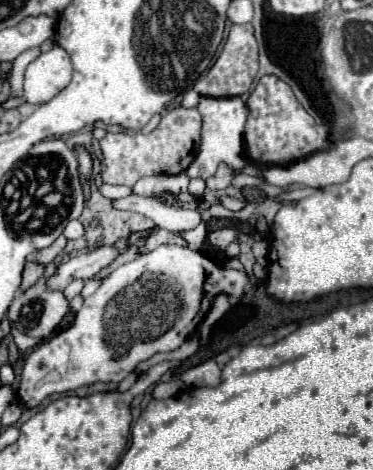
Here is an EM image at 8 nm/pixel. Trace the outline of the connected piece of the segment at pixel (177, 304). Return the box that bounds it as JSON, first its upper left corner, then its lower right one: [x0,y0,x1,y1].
[19,246,249,408]

